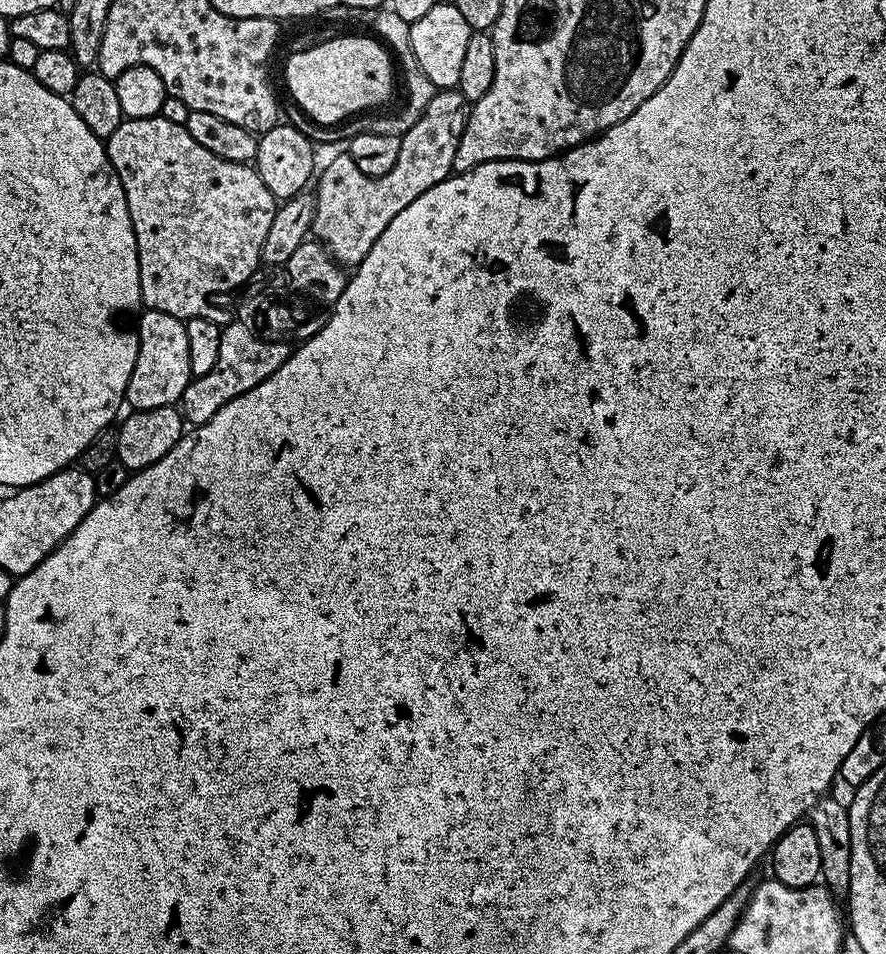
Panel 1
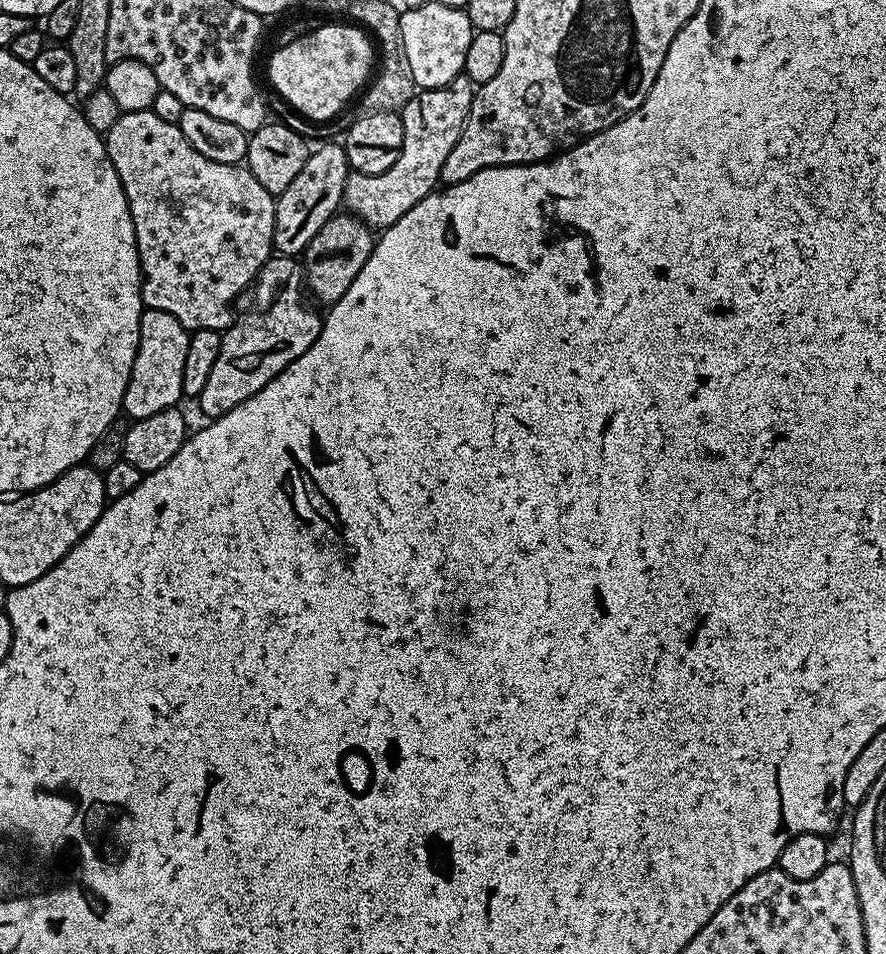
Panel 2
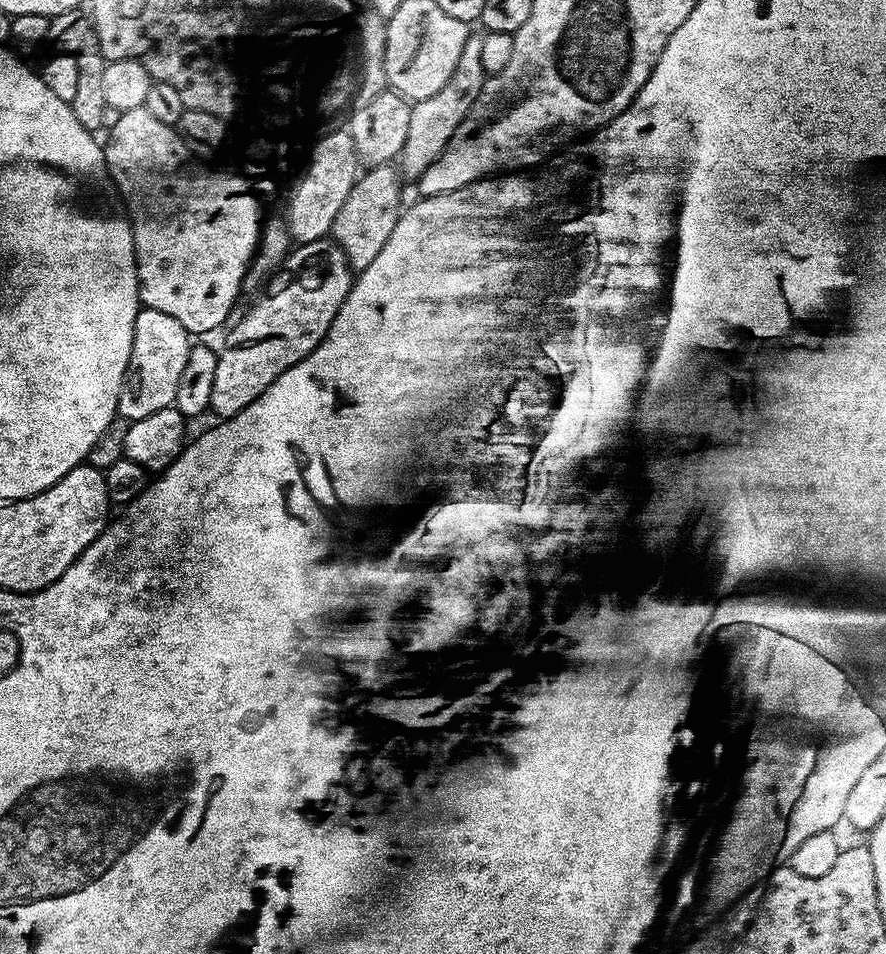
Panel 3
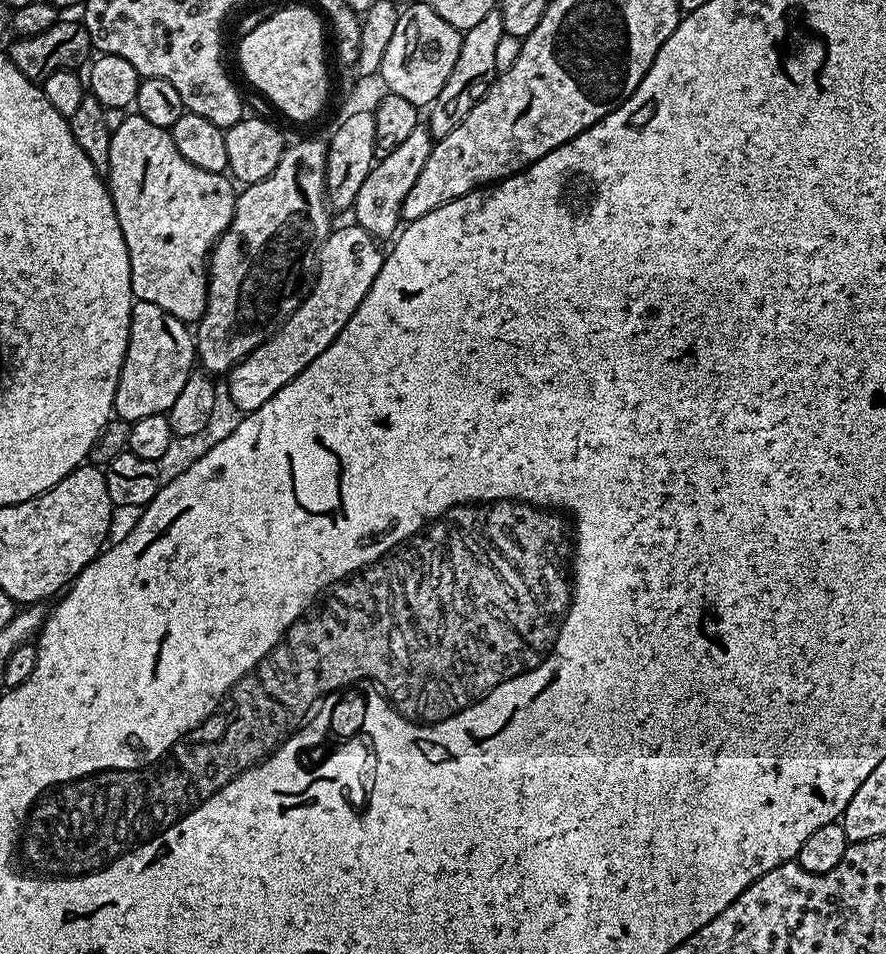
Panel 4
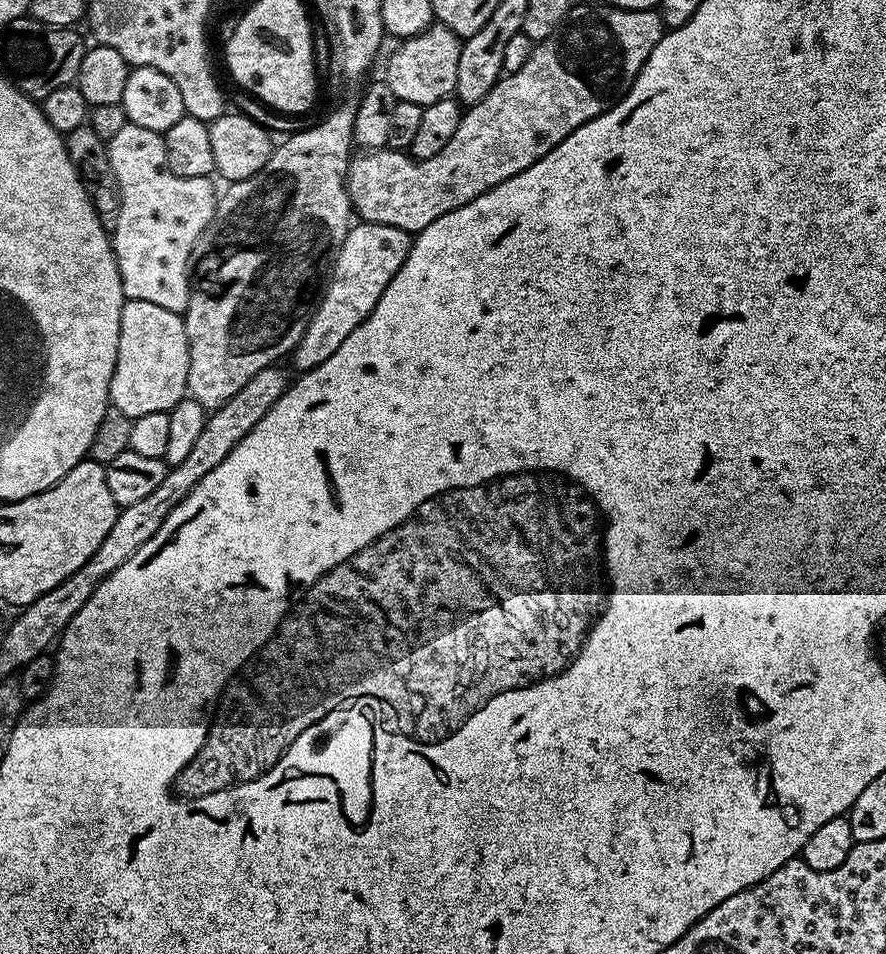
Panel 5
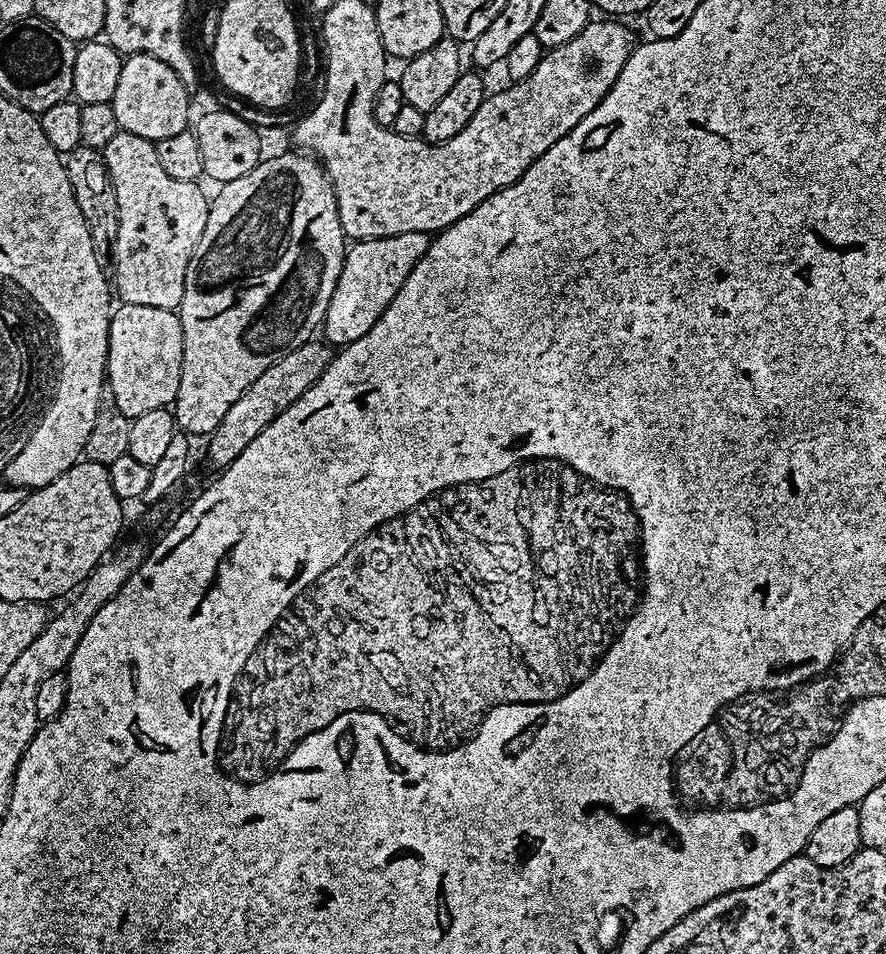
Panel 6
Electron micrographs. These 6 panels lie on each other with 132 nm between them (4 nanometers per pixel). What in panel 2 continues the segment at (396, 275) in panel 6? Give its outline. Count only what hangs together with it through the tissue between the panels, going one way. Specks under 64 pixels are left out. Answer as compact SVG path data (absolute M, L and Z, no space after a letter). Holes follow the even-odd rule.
M279 254L269 258L261 268L259 283L255 285L256 300L260 304L268 304L268 308L261 312L248 312L245 316L237 315L231 326L223 329L218 359L198 397L205 417L215 418L234 410L234 406L258 394L266 382L273 380L279 372L286 370L286 366L290 366L290 362L302 358L302 354L314 346L322 316L303 308L306 292L302 287L301 272L299 259Z

